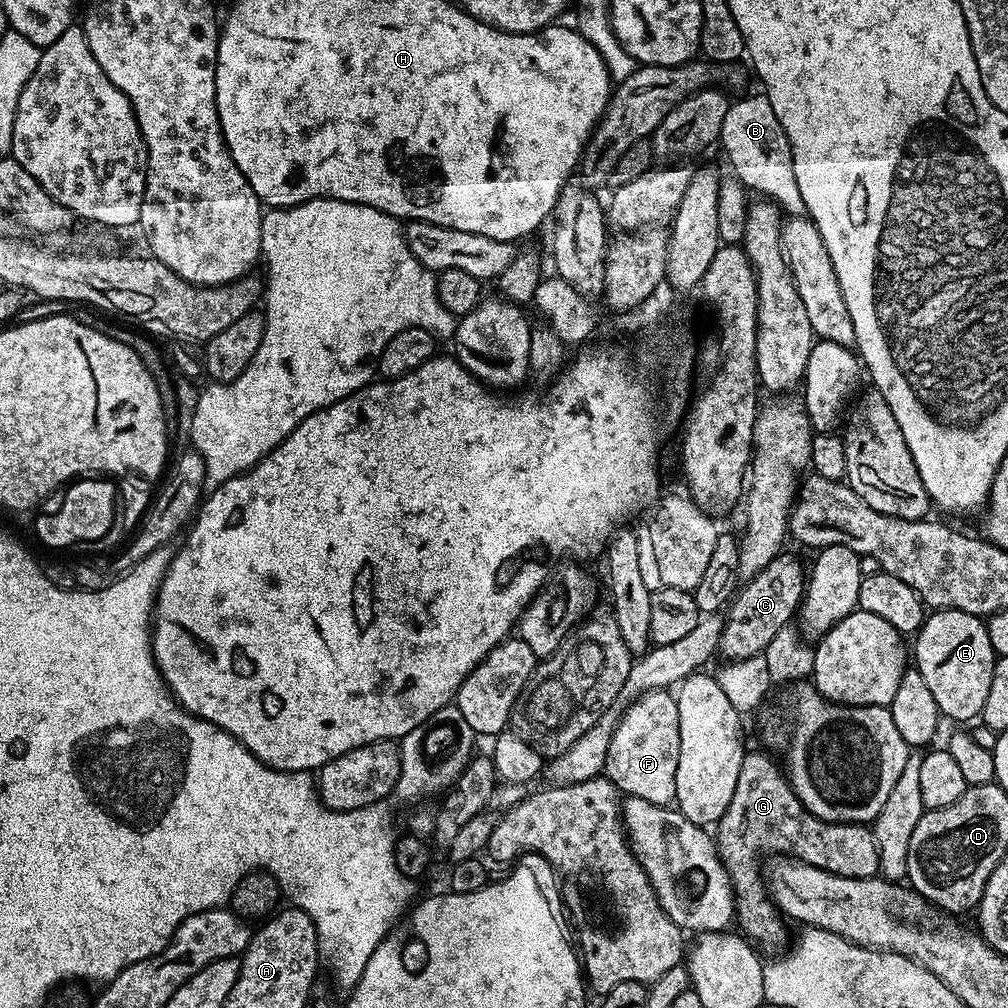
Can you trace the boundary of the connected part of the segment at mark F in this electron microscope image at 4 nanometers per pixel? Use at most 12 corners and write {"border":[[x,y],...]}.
{"border":[[675,695],[623,709],[603,771],[624,796],[675,801]]}

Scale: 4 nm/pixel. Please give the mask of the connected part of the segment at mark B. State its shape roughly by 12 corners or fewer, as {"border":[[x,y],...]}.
{"border":[[767,96],[735,99],[719,141],[733,175],[807,215]]}

